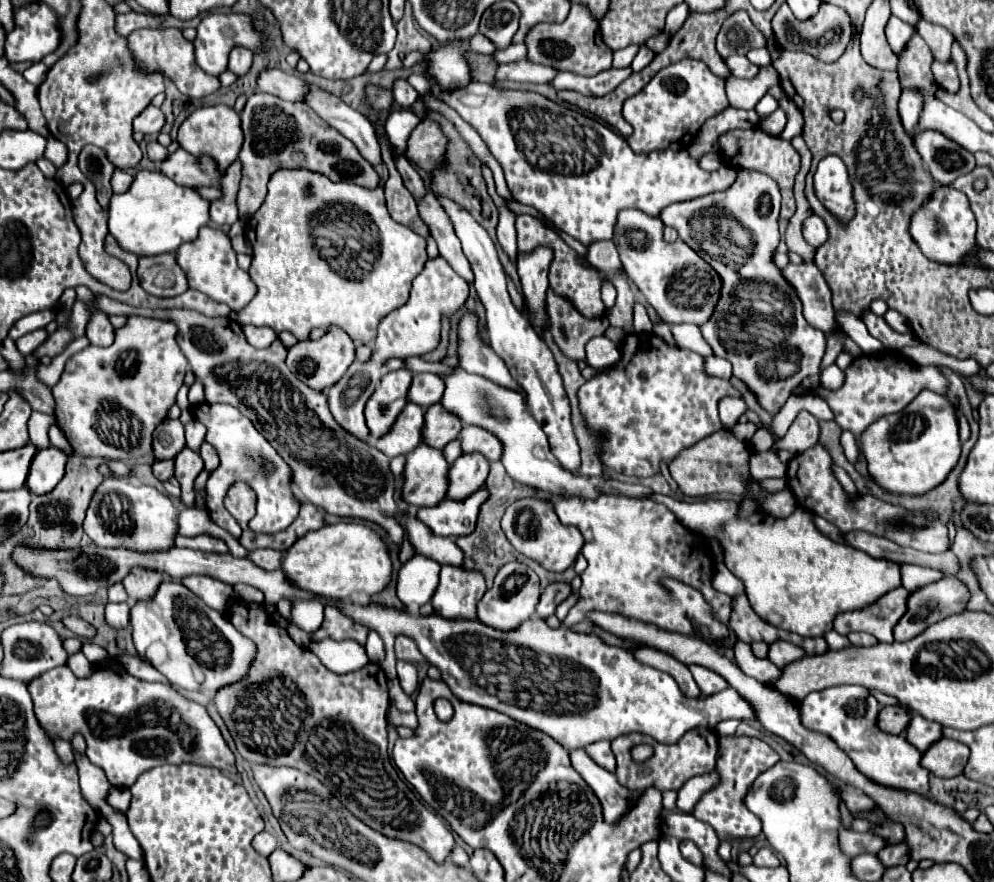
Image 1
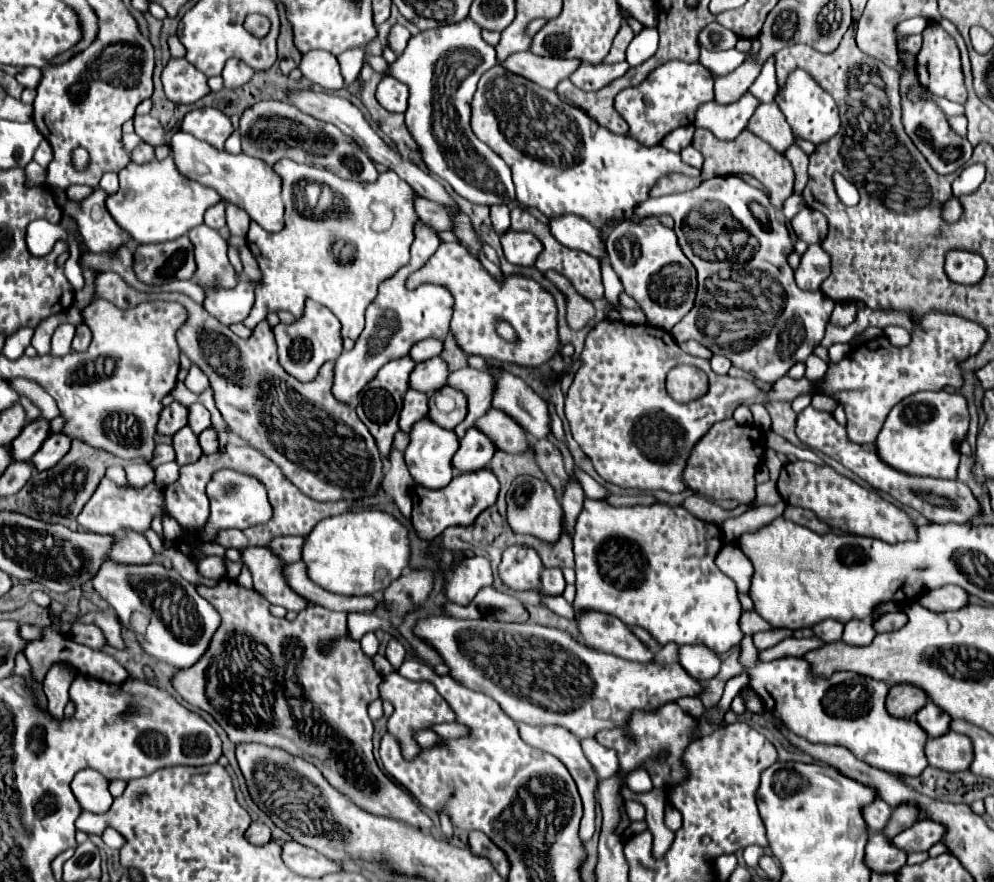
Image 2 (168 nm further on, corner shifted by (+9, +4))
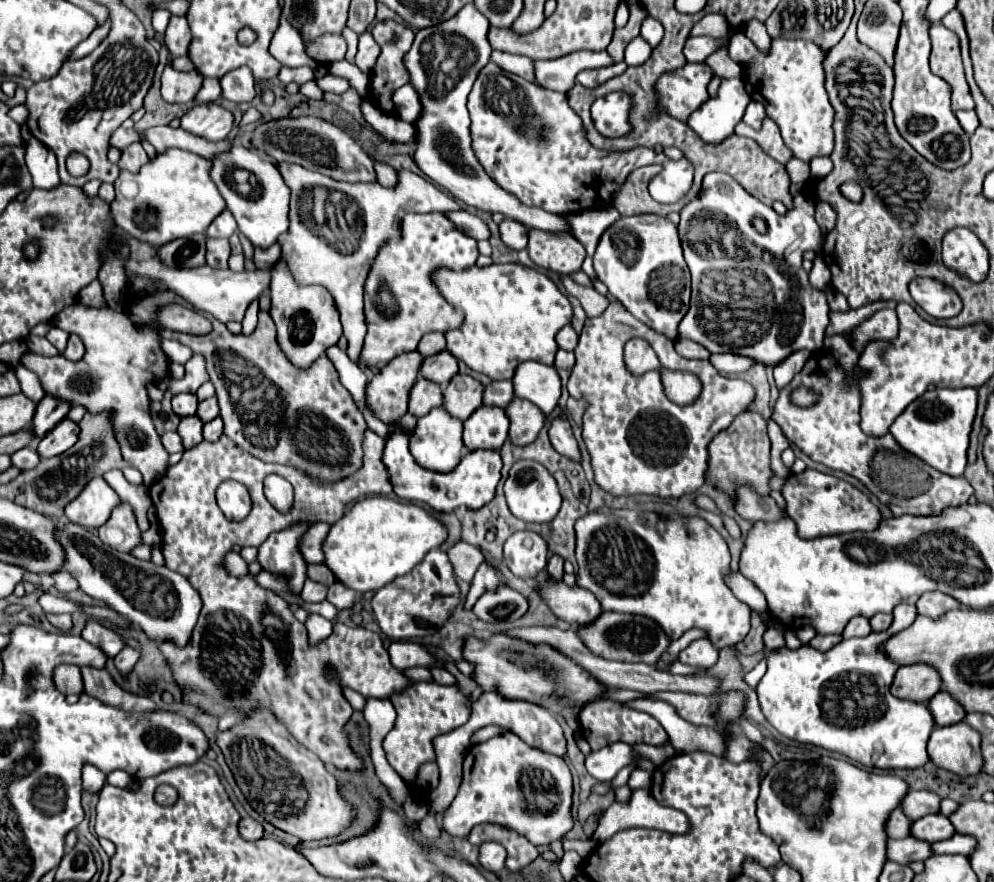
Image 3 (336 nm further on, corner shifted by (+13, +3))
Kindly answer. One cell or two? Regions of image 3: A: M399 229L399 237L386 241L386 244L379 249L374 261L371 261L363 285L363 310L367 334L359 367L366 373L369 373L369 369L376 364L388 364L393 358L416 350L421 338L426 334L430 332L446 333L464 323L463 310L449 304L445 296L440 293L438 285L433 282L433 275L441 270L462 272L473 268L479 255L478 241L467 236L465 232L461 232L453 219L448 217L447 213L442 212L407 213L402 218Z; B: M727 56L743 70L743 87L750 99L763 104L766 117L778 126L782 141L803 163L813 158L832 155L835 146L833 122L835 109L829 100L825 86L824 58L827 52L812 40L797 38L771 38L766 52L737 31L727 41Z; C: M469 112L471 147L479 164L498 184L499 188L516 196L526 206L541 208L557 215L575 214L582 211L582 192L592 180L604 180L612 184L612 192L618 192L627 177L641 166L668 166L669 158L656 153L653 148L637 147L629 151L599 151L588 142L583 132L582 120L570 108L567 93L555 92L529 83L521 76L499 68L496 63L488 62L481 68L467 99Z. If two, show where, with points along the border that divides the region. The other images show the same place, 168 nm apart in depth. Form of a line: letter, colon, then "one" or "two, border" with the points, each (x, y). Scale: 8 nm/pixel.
A: one
B: one
C: one

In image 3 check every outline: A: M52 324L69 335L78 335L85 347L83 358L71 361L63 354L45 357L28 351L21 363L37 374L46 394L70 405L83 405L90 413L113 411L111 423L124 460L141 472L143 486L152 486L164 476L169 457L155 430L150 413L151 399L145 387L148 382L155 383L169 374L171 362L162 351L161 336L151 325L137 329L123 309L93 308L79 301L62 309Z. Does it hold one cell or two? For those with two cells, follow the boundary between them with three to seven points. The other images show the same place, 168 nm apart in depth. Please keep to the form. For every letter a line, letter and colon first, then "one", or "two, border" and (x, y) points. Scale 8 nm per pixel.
A: one

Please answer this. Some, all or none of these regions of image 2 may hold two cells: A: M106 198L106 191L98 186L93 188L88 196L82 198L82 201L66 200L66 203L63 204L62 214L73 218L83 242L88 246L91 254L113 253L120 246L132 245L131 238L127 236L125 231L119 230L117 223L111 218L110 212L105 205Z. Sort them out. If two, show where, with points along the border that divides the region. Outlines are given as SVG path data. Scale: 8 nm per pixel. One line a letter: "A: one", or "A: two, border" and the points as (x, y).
A: one

